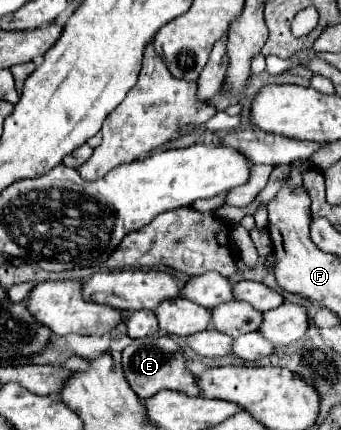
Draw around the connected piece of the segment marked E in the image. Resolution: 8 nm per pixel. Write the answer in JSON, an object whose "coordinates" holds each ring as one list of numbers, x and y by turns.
{"coordinates":[[149,337,137,339,123,351,123,371,131,389,141,397,153,397,163,389,179,389,187,395,199,395,201,389,195,381,195,375,185,367,183,349,171,337]]}

